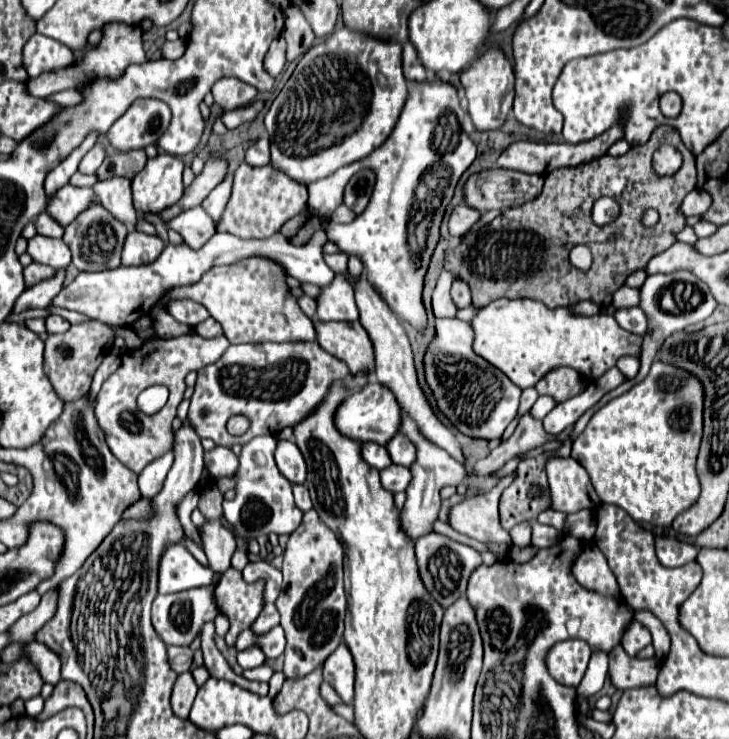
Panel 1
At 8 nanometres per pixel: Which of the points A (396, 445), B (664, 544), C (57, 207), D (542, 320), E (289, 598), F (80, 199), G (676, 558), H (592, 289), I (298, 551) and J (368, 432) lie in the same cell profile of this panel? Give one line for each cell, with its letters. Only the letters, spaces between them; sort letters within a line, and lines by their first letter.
A
B G
C F
D
E I
H
J

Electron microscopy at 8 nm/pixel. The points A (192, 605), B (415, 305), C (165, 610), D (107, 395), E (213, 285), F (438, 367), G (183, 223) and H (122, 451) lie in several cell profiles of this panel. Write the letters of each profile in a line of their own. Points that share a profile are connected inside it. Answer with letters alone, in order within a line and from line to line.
A C
B
D H
E
F
G

